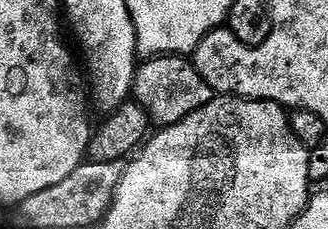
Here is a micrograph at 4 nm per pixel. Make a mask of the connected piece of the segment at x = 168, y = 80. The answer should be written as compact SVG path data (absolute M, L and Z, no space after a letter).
M162 54L141 61L136 68L134 98L143 106L157 127L172 126L185 114L211 102L214 91L198 72L195 61L178 54Z

